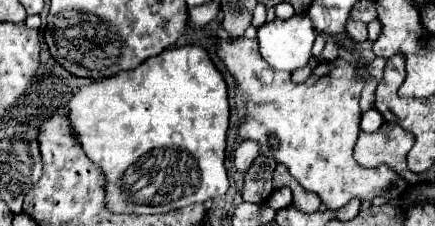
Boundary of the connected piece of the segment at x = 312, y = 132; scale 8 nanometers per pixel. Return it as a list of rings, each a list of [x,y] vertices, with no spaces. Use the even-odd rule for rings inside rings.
[[[240,38],[236,42],[220,42],[218,56],[220,56],[220,60],[224,60],[226,68],[232,72],[234,80],[238,82],[236,106],[238,106],[240,118],[242,118],[242,100],[246,104],[246,122],[240,124],[240,128],[238,128],[240,138],[256,140],[262,146],[262,152],[272,154],[276,158],[276,162],[286,164],[290,174],[306,190],[316,192],[330,210],[338,210],[342,206],[346,206],[354,196],[362,198],[362,200],[372,200],[376,196],[390,200],[390,198],[400,198],[406,194],[406,190],[410,186],[394,170],[390,170],[388,166],[378,166],[378,168],[368,170],[368,168],[362,168],[360,164],[356,164],[356,160],[352,158],[352,148],[354,148],[361,131],[362,112],[358,108],[358,100],[360,100],[362,84],[364,84],[364,80],[358,76],[358,72],[352,64],[348,64],[342,58],[336,58],[332,62],[320,62],[312,70],[314,74],[306,82],[294,84],[290,80],[290,72],[280,72],[280,70],[274,70],[272,66],[268,66],[268,62],[258,54],[256,40]],[[268,134],[278,136],[280,146],[276,150],[268,148]]]

